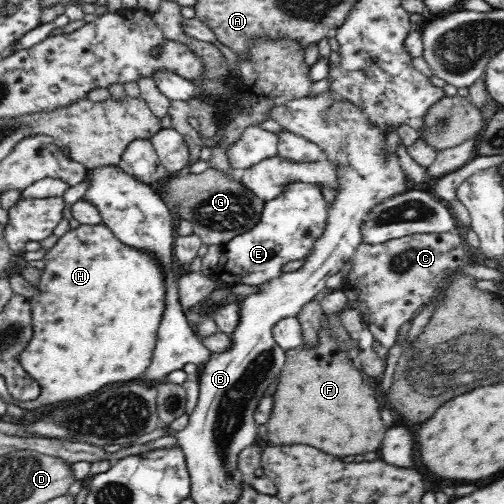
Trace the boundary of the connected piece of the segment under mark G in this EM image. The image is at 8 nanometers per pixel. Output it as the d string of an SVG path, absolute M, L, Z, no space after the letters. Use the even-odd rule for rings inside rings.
M210 167L201 174L187 171L173 175L160 189L162 199L170 204L180 220L192 223L193 234L202 239L208 246L224 246L230 242L231 236L238 236L254 228L259 219L265 201L246 190L238 181L226 179L221 171Z

